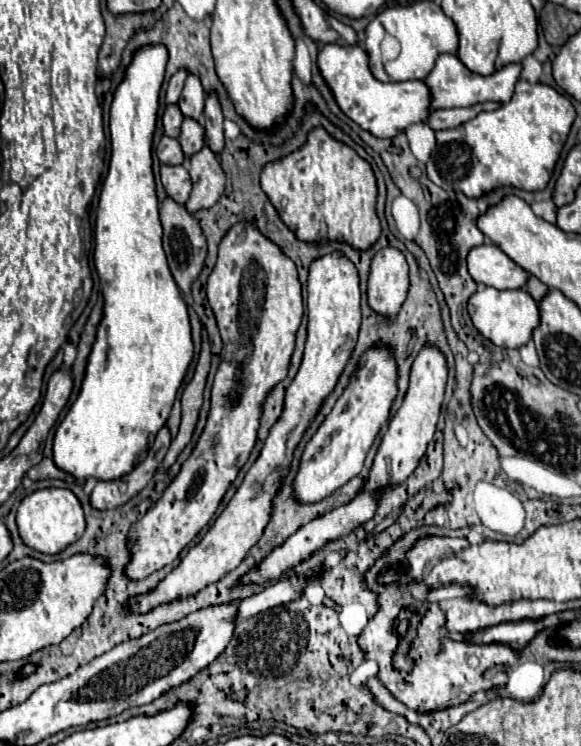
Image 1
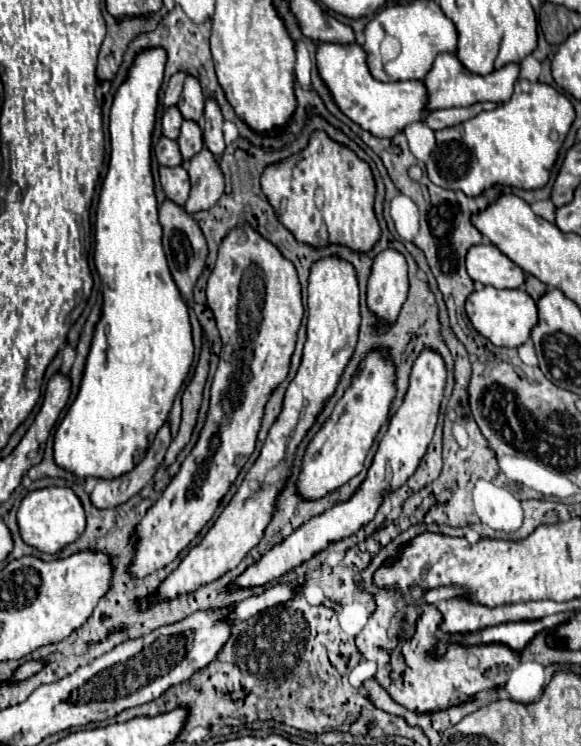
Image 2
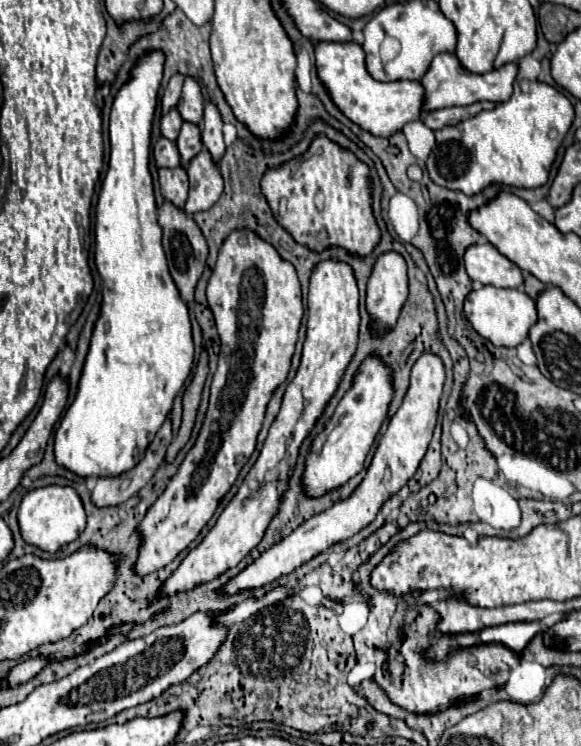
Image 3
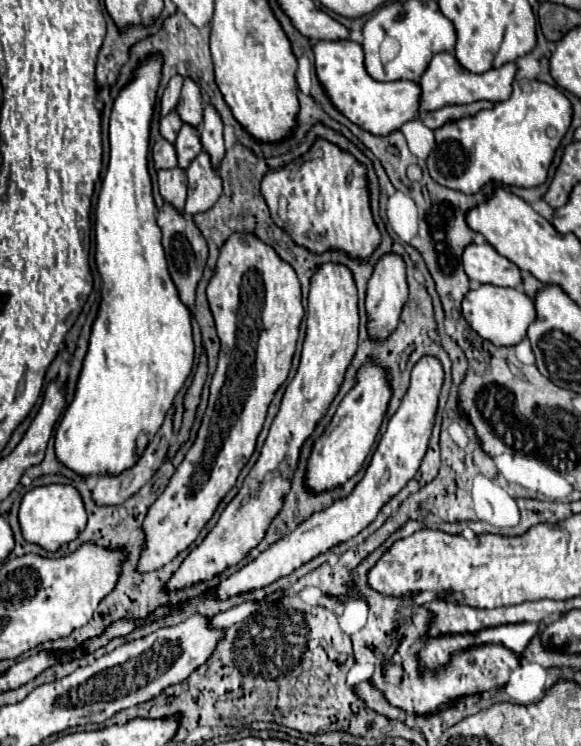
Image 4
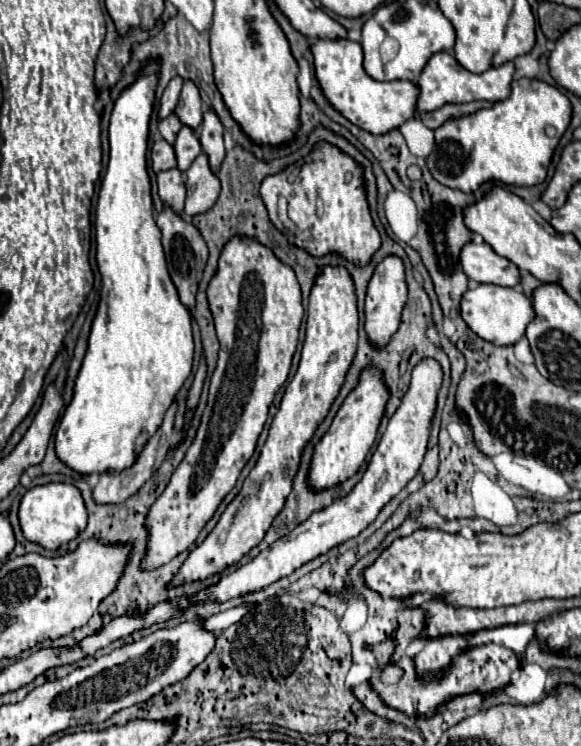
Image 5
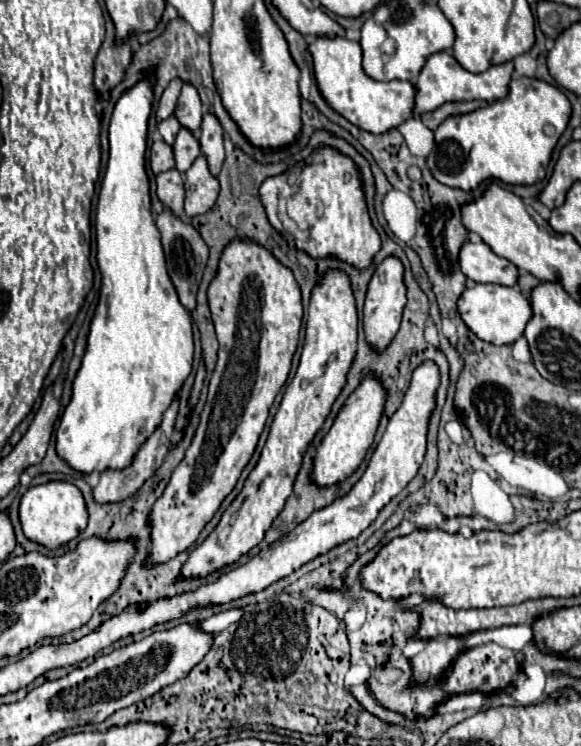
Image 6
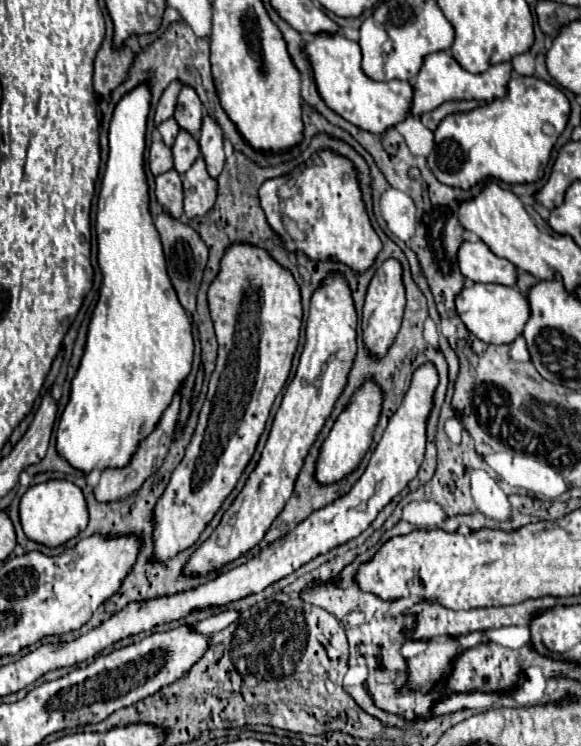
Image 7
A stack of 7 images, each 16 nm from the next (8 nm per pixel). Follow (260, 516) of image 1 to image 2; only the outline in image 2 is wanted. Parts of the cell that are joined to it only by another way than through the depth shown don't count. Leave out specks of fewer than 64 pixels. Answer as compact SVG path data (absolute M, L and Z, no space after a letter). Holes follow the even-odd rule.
M326 256L314 262L308 278L308 338L304 344L302 364L296 378L286 388L282 412L270 428L258 460L248 470L242 486L218 516L214 526L208 530L208 534L202 538L202 542L196 548L190 548L180 566L172 570L164 582L160 582L160 586L156 588L156 596L142 598L140 608L148 608L148 604L158 604L182 594L196 592L198 588L222 578L228 570L234 570L242 562L250 548L260 542L274 514L276 496L282 492L284 480L290 474L296 448L310 430L314 418L320 414L328 396L336 390L336 384L356 348L358 326L360 290L354 266L338 256Z

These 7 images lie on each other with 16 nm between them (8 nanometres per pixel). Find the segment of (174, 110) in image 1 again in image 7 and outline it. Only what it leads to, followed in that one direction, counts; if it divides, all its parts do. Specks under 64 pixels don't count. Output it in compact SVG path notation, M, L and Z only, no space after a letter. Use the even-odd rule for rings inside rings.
M168 118L168 120L164 120L164 122L158 126L158 132L162 134L162 138L164 138L164 142L166 142L168 146L174 144L178 130L180 130L180 126L178 126L178 122L176 122L174 118Z

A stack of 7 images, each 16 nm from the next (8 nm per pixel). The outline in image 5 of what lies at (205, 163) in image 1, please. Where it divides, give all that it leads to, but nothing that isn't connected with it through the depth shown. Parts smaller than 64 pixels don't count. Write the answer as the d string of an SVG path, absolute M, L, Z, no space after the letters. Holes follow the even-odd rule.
M202 152L186 170L186 216L196 216L214 206L220 196L220 178L212 172L208 156Z

